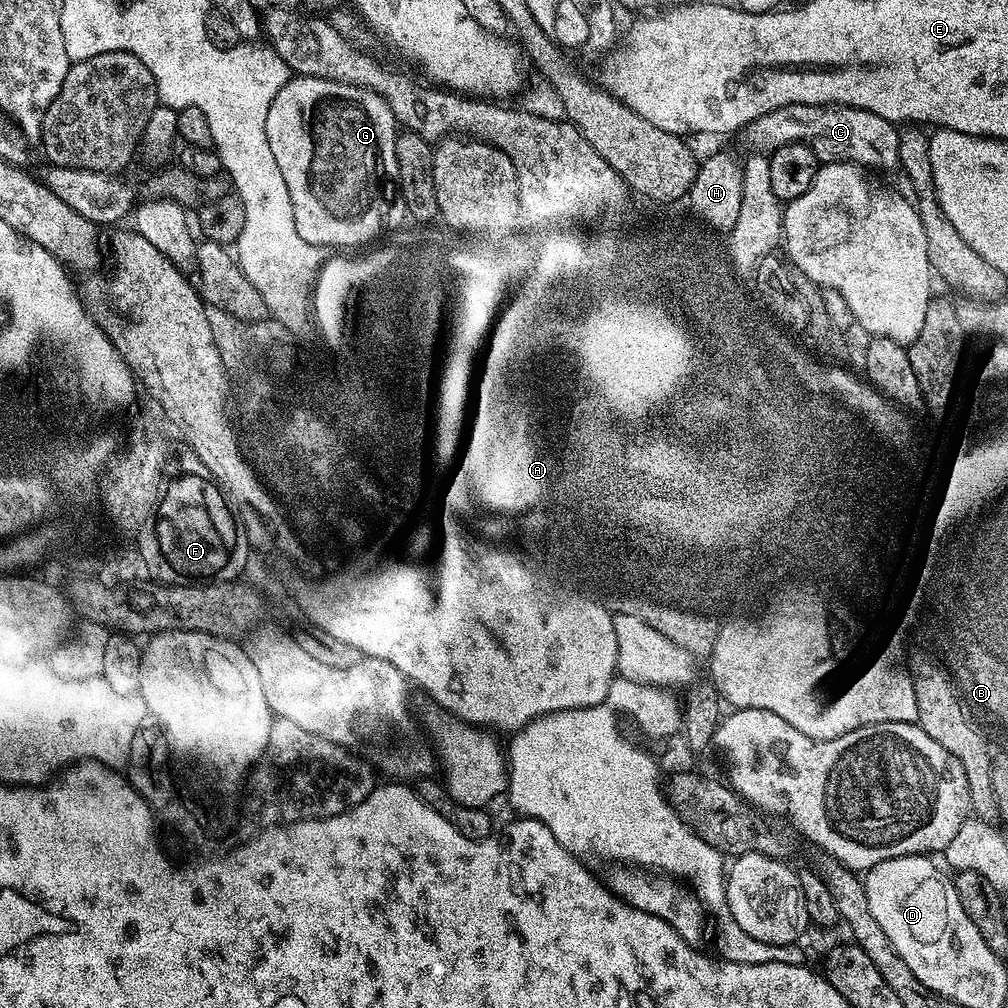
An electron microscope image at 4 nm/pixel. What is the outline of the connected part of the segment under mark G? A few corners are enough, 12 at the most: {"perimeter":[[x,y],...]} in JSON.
{"perimeter":[[293,75],[266,142],[296,229],[355,250],[406,220],[396,119]]}

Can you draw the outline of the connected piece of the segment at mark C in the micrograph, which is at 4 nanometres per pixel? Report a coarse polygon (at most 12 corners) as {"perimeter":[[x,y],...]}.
{"perimeter":[[787,104],[744,125],[753,153],[900,163],[897,125],[865,108]]}

